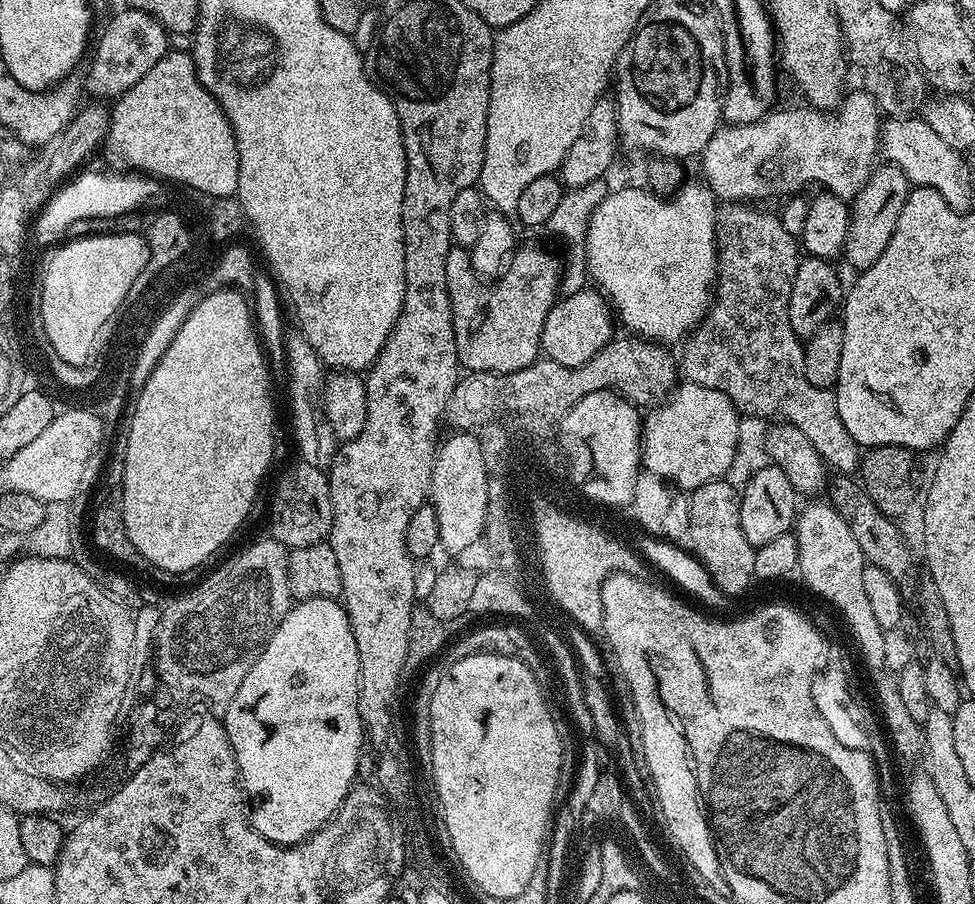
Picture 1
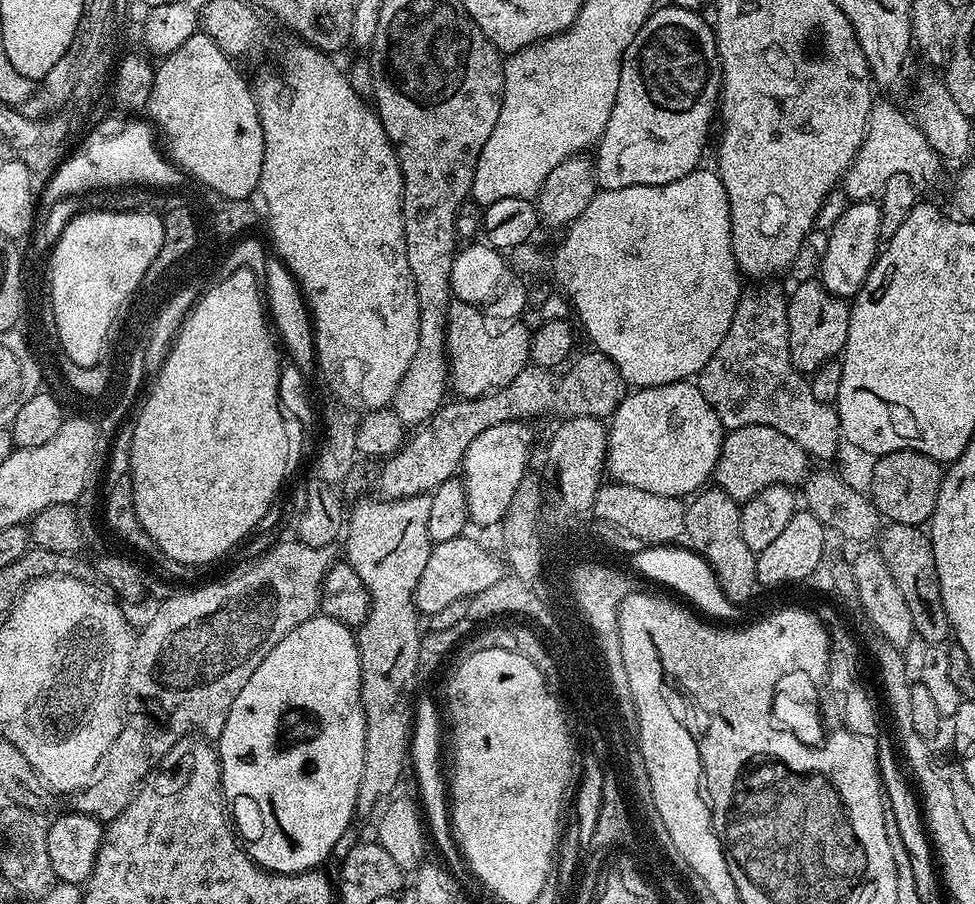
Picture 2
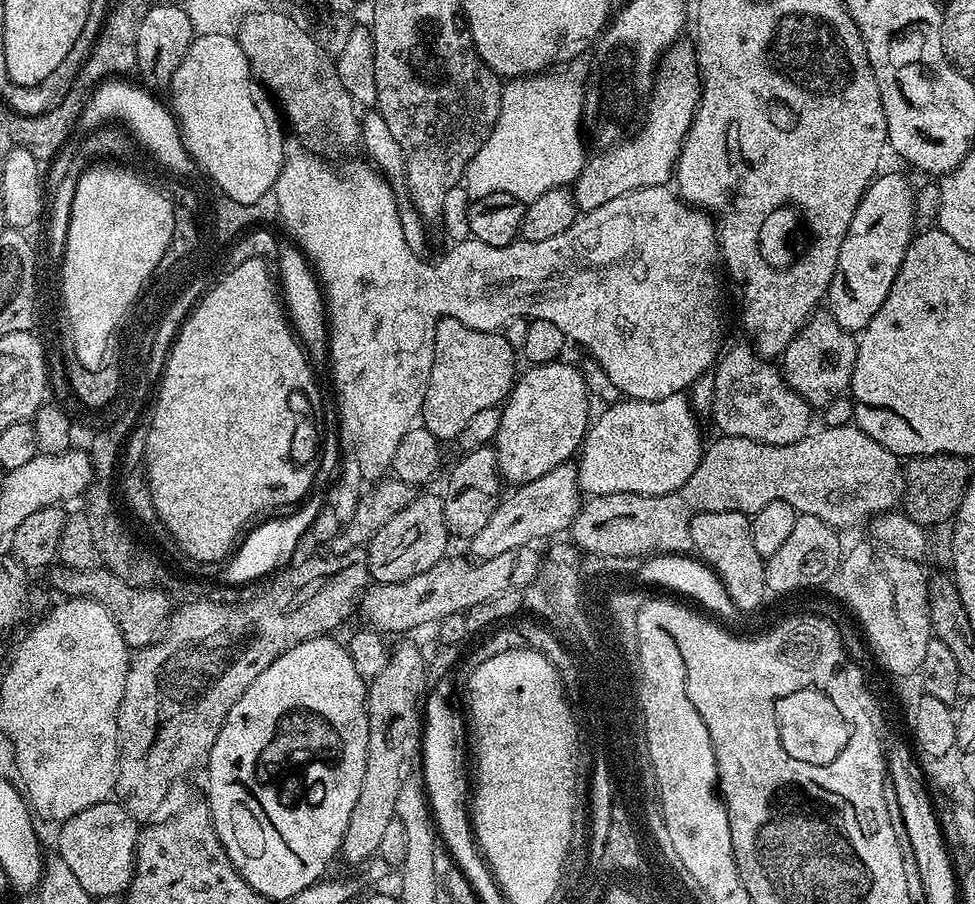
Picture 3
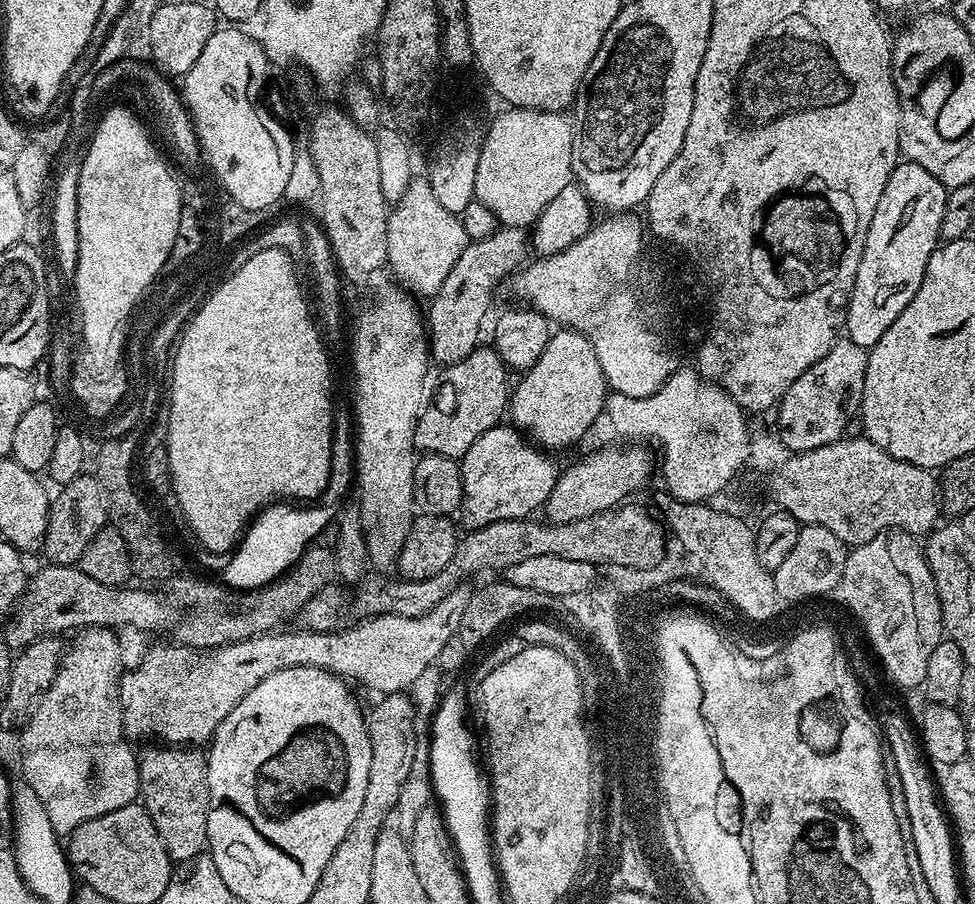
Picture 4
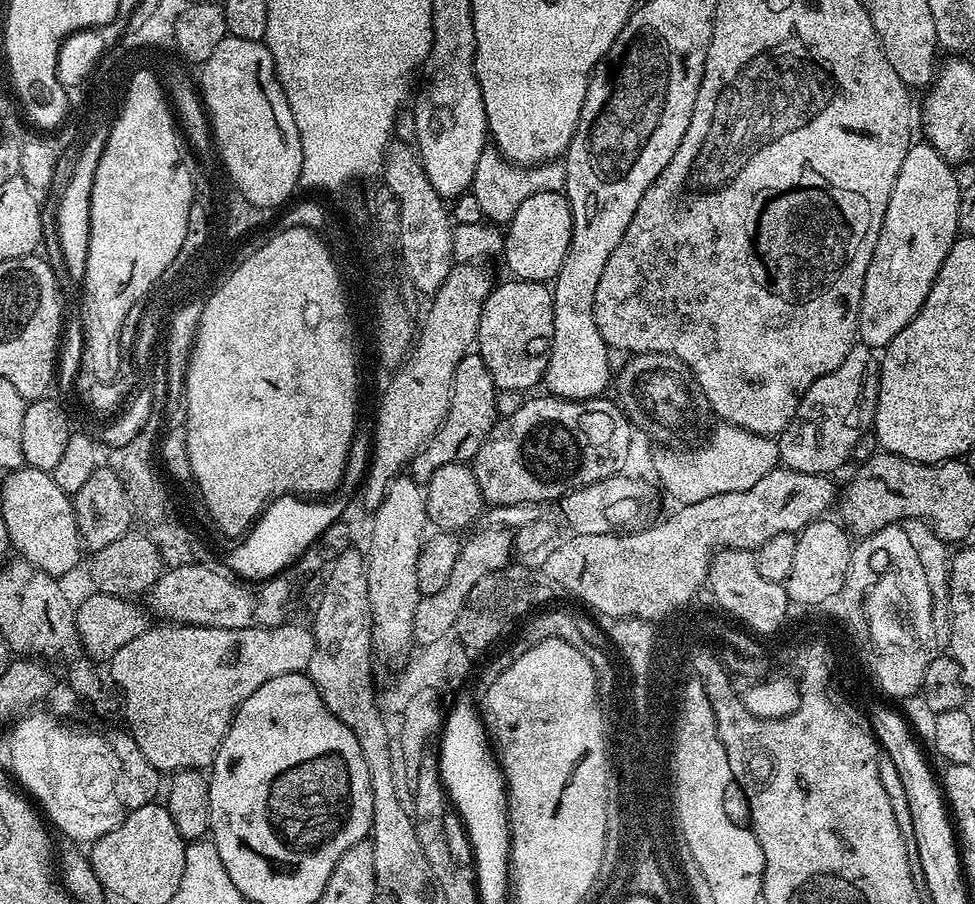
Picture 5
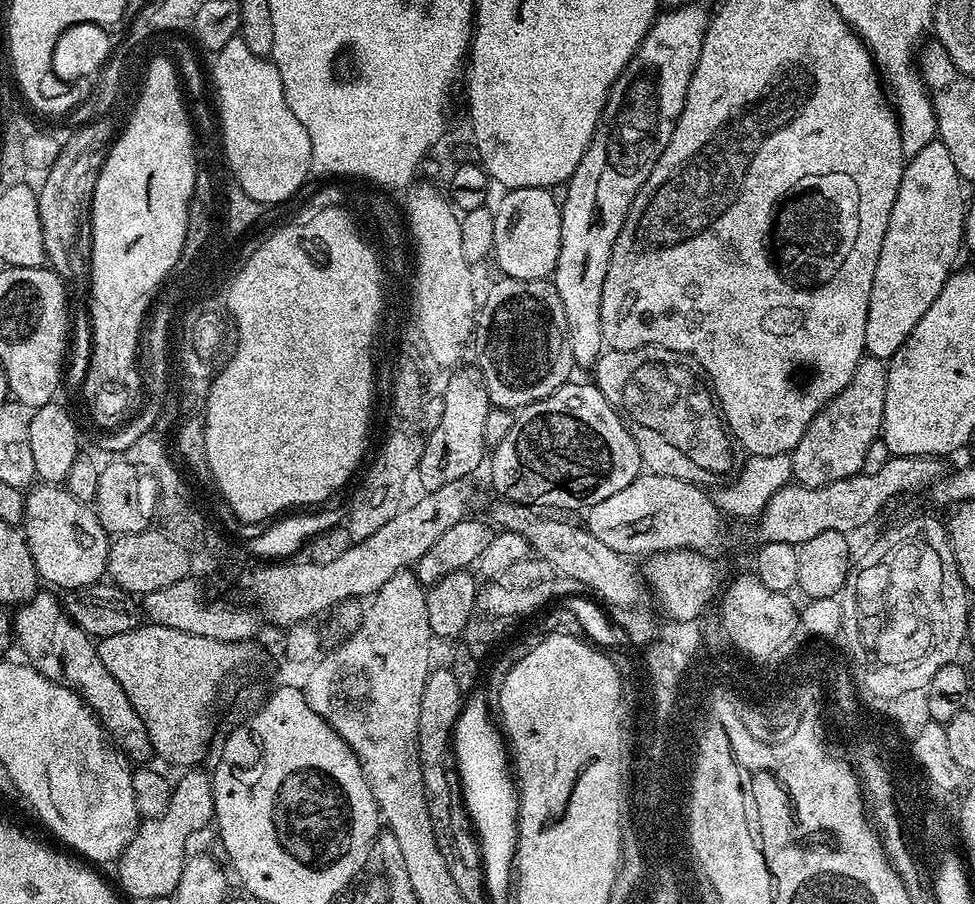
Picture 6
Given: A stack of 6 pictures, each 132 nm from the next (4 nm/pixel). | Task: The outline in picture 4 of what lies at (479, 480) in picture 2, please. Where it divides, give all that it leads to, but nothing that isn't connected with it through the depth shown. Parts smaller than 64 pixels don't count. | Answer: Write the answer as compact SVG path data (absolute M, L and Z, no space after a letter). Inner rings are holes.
M556 330L549 335L542 358L538 358L538 362L534 362L534 366L520 376L520 384L511 393L510 420L512 416L511 423L531 437L541 449L568 448L591 430L596 419L601 419L604 398L609 391L608 381L604 379L602 366L598 366L598 354L594 354L592 343L581 332Z

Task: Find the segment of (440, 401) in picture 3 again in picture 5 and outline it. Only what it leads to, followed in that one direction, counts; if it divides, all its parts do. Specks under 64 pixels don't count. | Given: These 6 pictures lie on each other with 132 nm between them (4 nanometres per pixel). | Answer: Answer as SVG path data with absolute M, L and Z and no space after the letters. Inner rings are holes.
M469 354L458 362L458 370L454 370L454 382L452 383L452 401L448 417L444 424L432 439L425 444L410 465L410 475L417 484L424 486L439 467L447 463L460 461L475 461L478 450L492 433L497 423L496 395L498 389L490 370L484 359L479 354Z

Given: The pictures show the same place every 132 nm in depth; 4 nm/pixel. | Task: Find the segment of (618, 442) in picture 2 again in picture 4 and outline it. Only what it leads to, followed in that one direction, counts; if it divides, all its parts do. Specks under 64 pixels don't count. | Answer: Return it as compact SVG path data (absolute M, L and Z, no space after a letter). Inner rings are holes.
M628 442L625 448L604 448L601 452L592 452L581 460L565 467L556 479L554 490L550 490L548 501L542 512L553 524L565 524L593 516L595 512L605 512L627 501L631 492L636 492L654 472L654 452L651 447L640 442Z

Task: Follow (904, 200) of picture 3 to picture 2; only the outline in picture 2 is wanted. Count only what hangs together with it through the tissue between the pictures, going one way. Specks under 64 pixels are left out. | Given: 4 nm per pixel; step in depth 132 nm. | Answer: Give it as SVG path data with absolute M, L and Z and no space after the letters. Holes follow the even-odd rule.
M861 200L849 203L847 206L849 208L833 222L832 229L828 232L828 241L824 244L824 257L820 260L820 273L818 273L818 279L824 288L830 294L841 298L851 298L858 294L862 282L866 282L866 278L870 274L872 263L876 260L878 249L882 244L879 203L872 200Z

